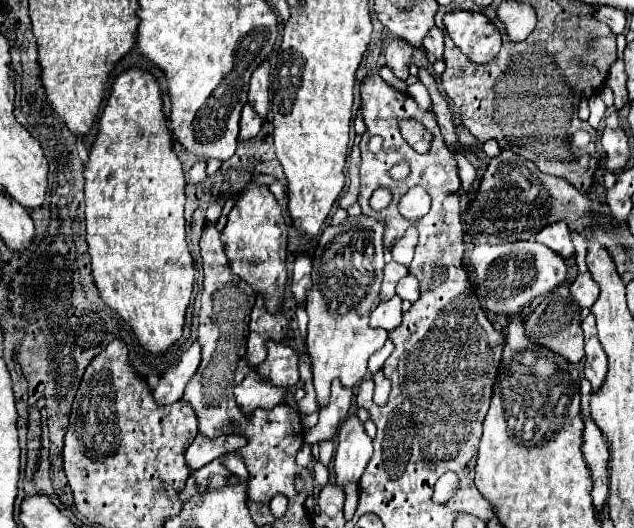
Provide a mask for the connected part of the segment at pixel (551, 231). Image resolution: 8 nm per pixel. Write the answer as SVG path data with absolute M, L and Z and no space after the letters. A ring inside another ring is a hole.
M553 222L545 228L541 228L535 234L535 240L565 258L569 258L575 252L573 242L571 242L571 234L569 234L569 226L565 222Z

